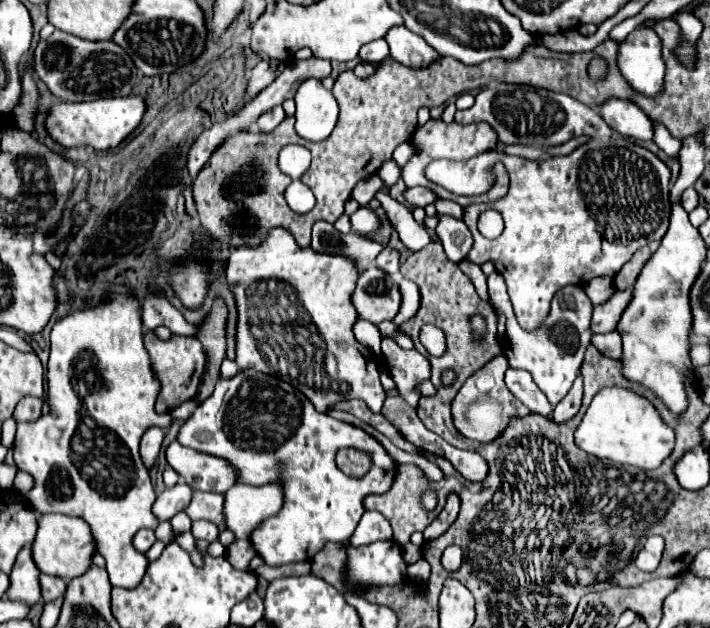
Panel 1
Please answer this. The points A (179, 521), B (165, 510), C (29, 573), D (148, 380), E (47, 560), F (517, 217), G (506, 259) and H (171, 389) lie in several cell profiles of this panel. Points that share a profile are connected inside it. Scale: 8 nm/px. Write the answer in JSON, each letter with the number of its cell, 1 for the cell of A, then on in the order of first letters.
{"A":1,"B":2,"C":3,"D":4,"E":5,"F":6,"G":6,"H":7}

